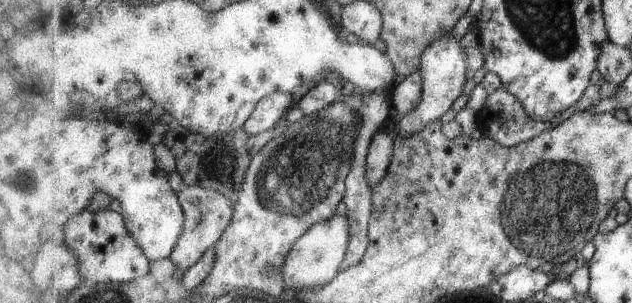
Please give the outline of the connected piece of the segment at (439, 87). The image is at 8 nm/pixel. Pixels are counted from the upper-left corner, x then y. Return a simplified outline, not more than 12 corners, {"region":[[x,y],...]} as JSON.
{"region":[[451,33],[425,50],[423,98],[391,129],[419,134],[464,94],[467,52]]}

